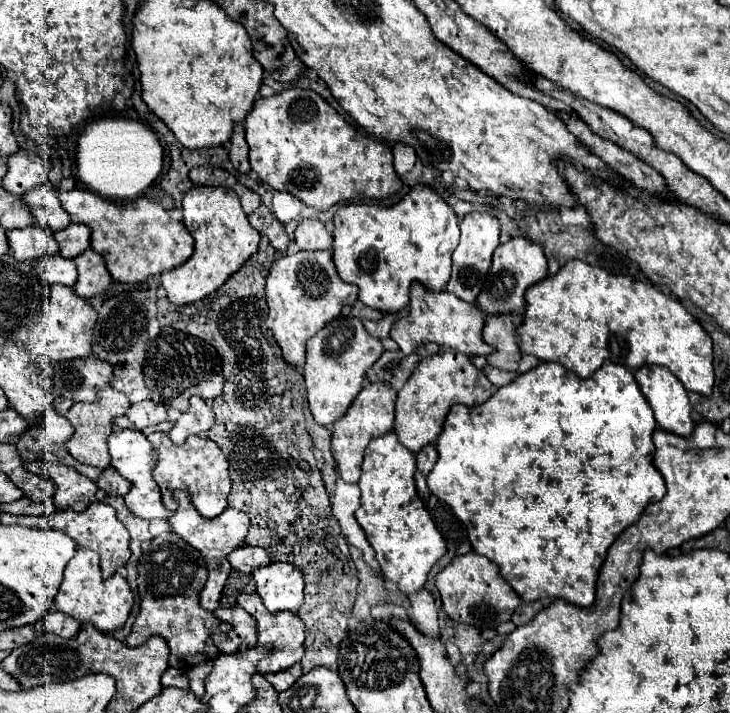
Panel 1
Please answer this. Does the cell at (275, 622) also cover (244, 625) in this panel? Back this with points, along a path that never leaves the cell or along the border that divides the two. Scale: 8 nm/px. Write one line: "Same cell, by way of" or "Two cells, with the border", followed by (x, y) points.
Two cells, with the border (238, 606), (245, 609), (255, 620), (258, 644)

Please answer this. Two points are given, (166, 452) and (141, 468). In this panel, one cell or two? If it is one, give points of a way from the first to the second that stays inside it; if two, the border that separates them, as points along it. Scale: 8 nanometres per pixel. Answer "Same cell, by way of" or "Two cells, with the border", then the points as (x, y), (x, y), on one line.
Two cells, with the border (147, 437), (149, 443), (153, 446), (156, 456), (156, 462), (154, 462), (152, 470), (153, 479), (159, 485), (163, 505), (169, 511), (174, 511)

